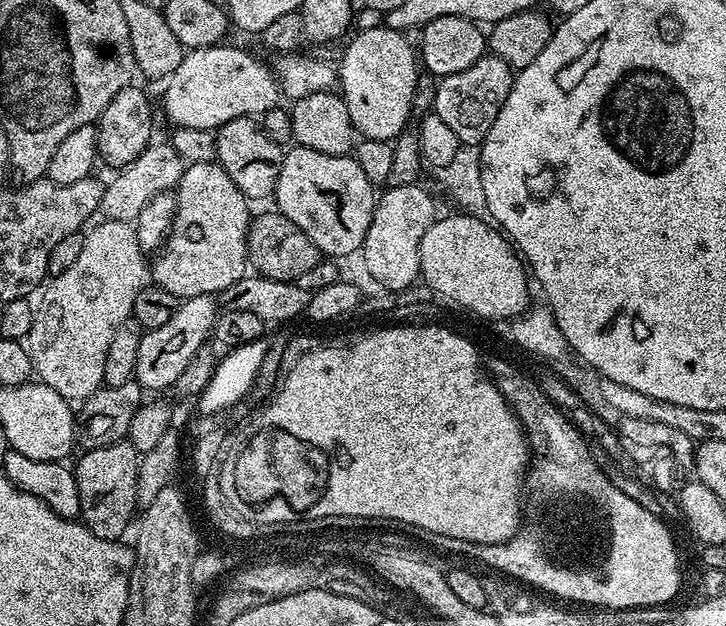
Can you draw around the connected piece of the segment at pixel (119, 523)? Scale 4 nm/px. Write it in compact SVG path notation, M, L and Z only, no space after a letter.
M125 438L97 448L81 451L80 461L74 464L78 498L80 499L79 519L98 538L120 540L137 511L136 487L138 486L138 451Z

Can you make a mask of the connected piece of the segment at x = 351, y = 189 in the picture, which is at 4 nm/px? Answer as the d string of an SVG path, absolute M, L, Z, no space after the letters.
M299 146L285 151L274 193L275 207L290 218L325 257L337 258L363 249L377 199L377 189L351 155L318 154L318 150Z

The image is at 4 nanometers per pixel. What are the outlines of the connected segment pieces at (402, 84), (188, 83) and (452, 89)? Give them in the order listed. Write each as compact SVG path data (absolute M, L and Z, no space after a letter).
M383 26L376 29L357 31L356 37L348 44L344 57L338 63L338 88L350 110L350 122L357 133L365 140L395 141L396 137L410 124L413 115L412 99L416 94L418 70L418 52L407 40L404 32L395 32Z
M226 45L187 51L182 65L165 83L164 106L175 127L215 131L234 118L260 116L277 107L279 84L271 67L244 50Z
M485 54L474 62L474 66L466 66L466 70L458 70L458 74L443 77L435 85L434 114L458 134L461 145L479 146L483 144L486 134L490 134L490 126L494 126L494 118L498 118L498 110L506 102L512 89L514 70L502 58Z

